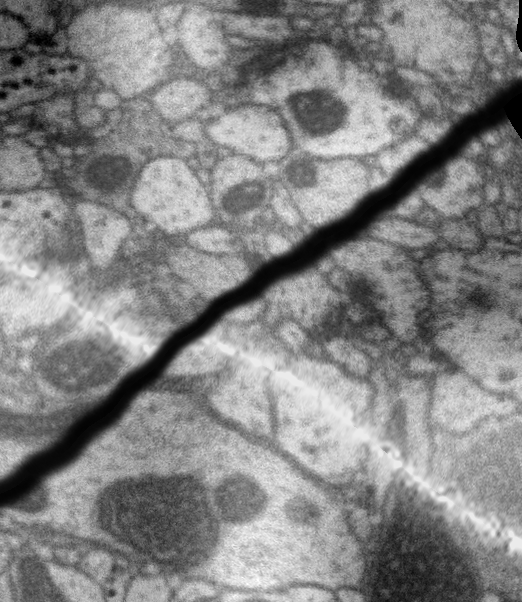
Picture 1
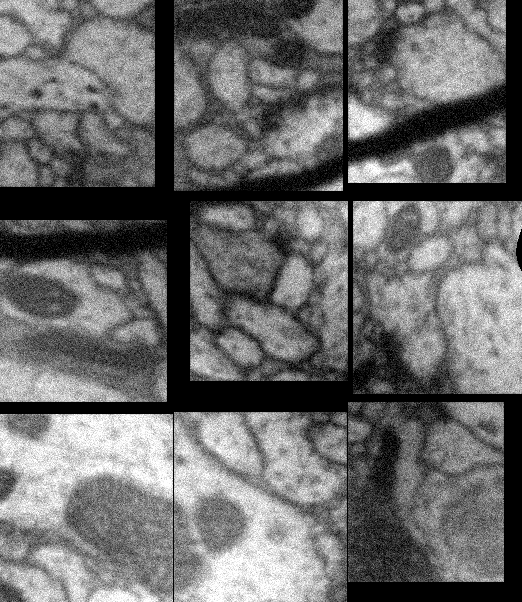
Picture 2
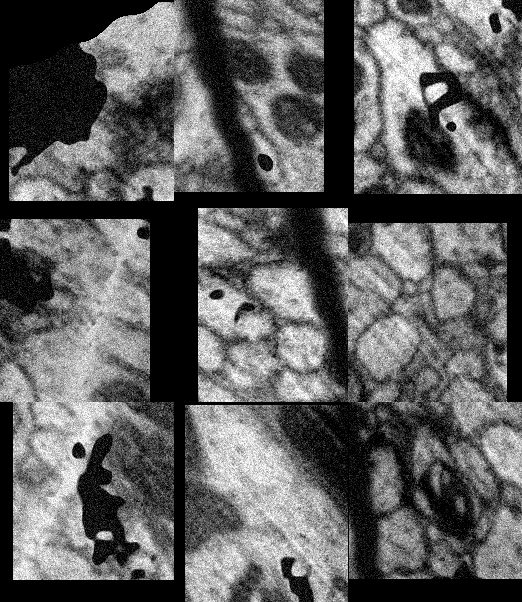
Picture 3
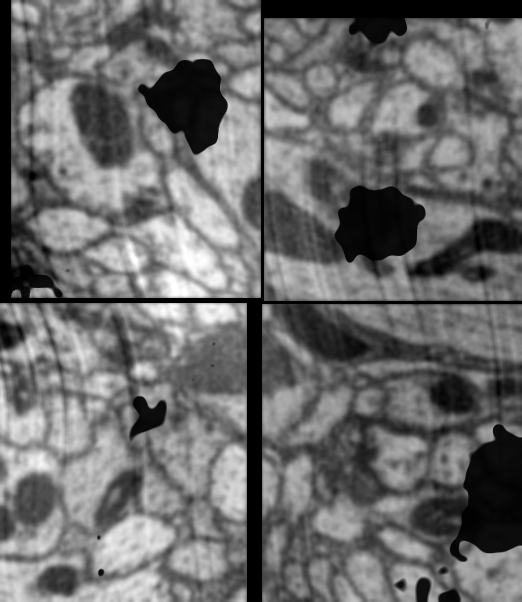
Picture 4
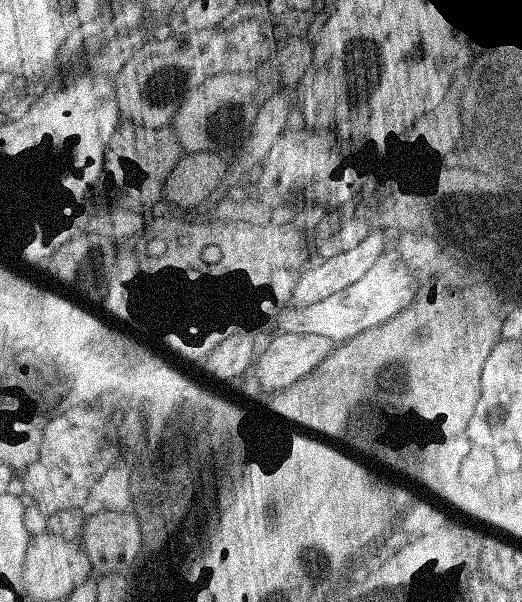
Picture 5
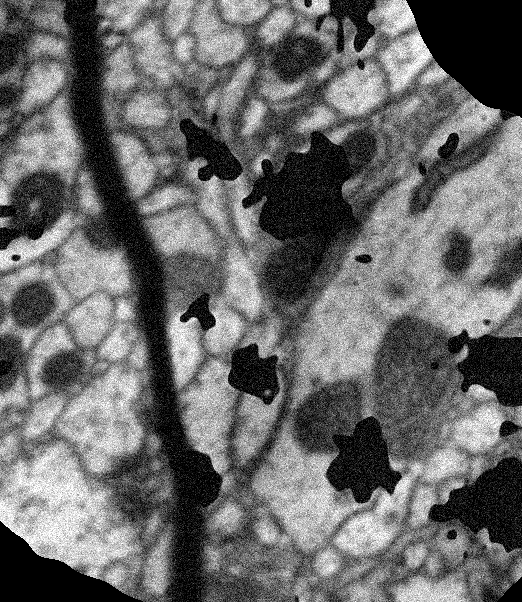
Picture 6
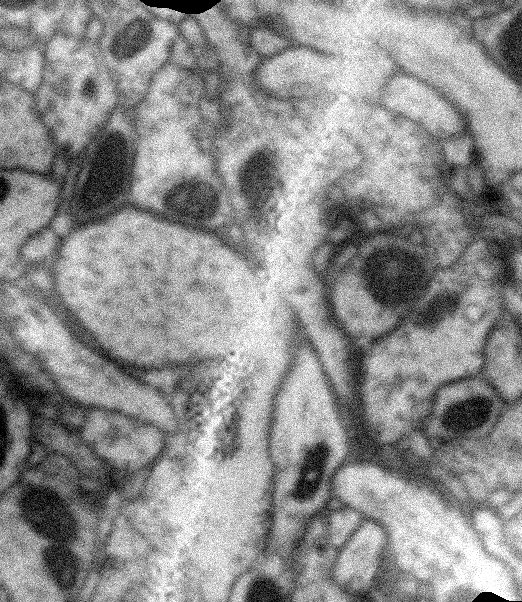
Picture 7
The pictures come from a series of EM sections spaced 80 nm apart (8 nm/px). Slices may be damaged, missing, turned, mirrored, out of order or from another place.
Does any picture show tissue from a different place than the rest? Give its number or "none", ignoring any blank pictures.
7

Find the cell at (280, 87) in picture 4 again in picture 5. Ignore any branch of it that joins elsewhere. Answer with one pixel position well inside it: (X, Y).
(480, 466)

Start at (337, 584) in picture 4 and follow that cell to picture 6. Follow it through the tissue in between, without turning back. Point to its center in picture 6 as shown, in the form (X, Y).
(179, 11)

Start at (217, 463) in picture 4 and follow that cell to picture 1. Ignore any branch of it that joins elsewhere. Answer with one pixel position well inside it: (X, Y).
(169, 194)

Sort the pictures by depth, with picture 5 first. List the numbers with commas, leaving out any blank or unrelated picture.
5, 1, 2, 6, 3, 4

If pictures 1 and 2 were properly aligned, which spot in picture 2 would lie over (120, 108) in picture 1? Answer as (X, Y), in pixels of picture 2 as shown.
(125, 135)

